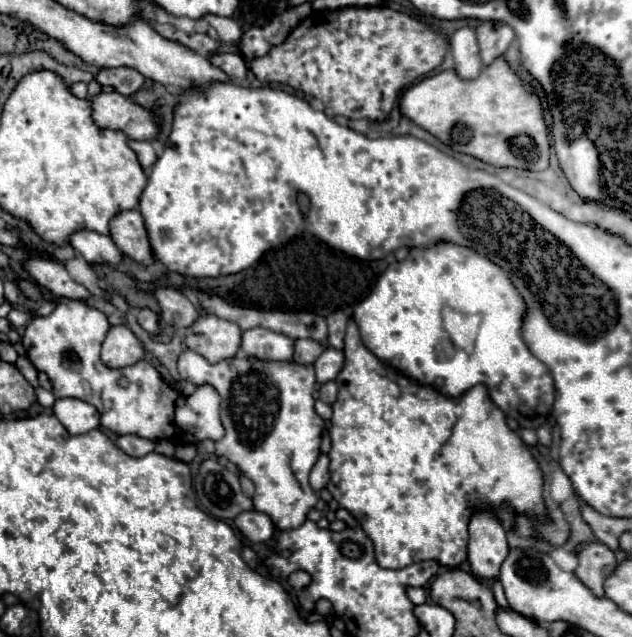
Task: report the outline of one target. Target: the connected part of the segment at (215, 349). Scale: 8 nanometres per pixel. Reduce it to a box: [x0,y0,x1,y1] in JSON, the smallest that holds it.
[185,314,241,364]

